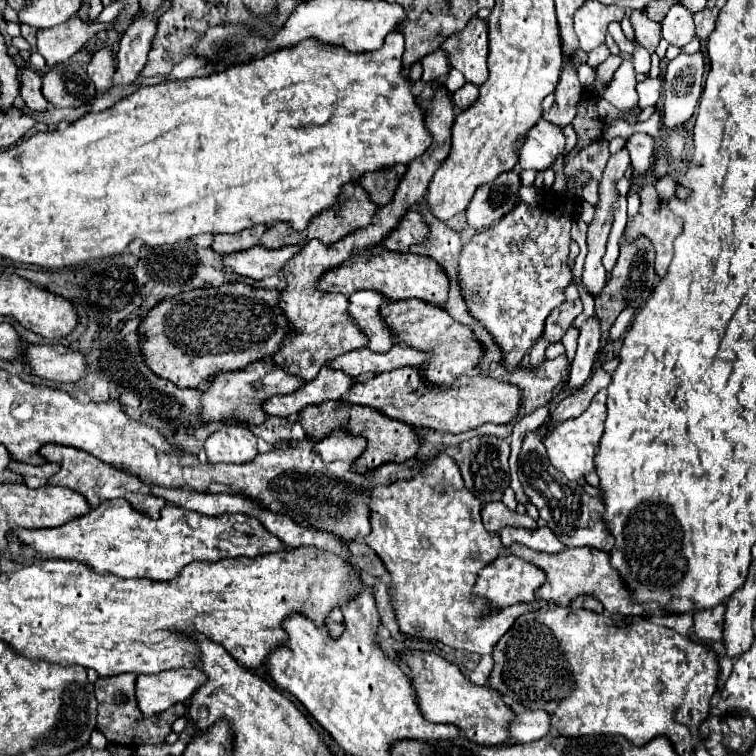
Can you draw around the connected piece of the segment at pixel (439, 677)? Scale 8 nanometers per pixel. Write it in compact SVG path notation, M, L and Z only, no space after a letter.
M404 651L402 661L410 667L410 677L416 687L416 697L422 715L432 723L452 723L462 729L462 733L480 745L506 745L510 743L510 721L514 711L502 701L498 691L484 685L474 685L462 671L436 653L424 651Z

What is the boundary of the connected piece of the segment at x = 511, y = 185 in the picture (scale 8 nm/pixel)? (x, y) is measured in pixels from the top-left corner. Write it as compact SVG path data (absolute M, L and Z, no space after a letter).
M506 171L498 175L492 183L478 187L474 199L466 209L468 225L480 229L500 221L518 203L520 187L522 187L522 179L520 173L516 171Z

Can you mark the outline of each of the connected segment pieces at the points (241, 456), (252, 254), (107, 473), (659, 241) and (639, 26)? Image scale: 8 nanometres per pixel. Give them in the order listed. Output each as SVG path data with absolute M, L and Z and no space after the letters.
M226 421L206 439L206 455L210 463L248 463L258 455L256 437L246 425Z
M260 245L260 247L252 247L250 251L242 251L238 255L228 255L228 257L224 255L224 259L226 259L226 267L230 267L234 273L252 279L264 279L282 271L286 263L300 251L302 251L300 245L280 247L280 249L266 249L264 245Z
M44 445L40 449L40 455L44 455L48 461L62 465L60 473L54 475L54 479L50 479L50 483L70 487L70 489L82 493L88 499L90 507L98 507L102 501L108 501L114 497L124 497L130 501L130 505L134 505L134 509L138 509L150 517L158 517L160 509L166 505L166 501L162 497L154 497L150 493L150 487L146 487L142 481L136 481L130 475L126 475L124 471L118 471L118 469L102 463L100 459L88 455L86 451L80 451L74 447L64 447L64 445Z
M648 179L648 183L642 185L640 203L642 203L640 213L632 221L628 221L624 237L626 239L636 239L638 235L650 237L650 241L656 247L656 273L664 277L674 251L672 241L682 231L682 219L668 209L658 211L660 199L652 179Z
M634 9L630 15L630 21L632 21L634 33L636 33L636 41L642 47L646 47L650 53L654 53L658 47L658 41L660 41L660 23L650 19L646 9L642 9L642 11Z

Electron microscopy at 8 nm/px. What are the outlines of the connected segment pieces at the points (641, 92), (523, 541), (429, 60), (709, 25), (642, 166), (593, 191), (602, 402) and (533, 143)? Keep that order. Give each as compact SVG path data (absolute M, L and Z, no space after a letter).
M660 79L640 81L640 83L638 83L638 97L640 97L638 107L644 109L644 107L648 107L648 105L656 105L658 99L660 99L660 87L662 87Z
M504 527L500 531L500 539L504 543L504 547L510 547L512 543L520 543L520 545L526 545L530 549L536 549L536 551L546 551L546 553L552 553L552 551L564 551L566 545L548 529L548 527L538 527L534 531L530 529L514 529L514 527Z
M436 51L430 53L426 57L422 57L422 67L424 67L424 75L422 75L422 83L430 83L436 79L444 79L448 75L450 67L450 59L446 59L446 51Z
M718 7L714 9L702 9L694 15L694 21L696 21L696 35L700 39L708 39L710 33L714 31L714 23L716 23L716 17L718 17Z
M634 133L626 141L626 149L630 153L634 171L642 173L642 171L650 171L652 169L652 165L654 165L654 153L656 153L656 143L654 143L654 139L650 135Z
M591 178L583 189L582 199L588 201L588 203L592 205L596 205L598 202L598 183L593 178Z
M602 389L598 391L598 395L592 399L590 407L576 419L568 419L566 423L562 423L562 427L556 427L556 431L552 431L550 435L544 437L544 445L548 449L548 459L550 463L562 471L570 481L578 481L580 477L584 477L586 473L596 471L594 465L594 457L598 453L598 445L602 439L602 431L604 431L604 419L606 419L606 399L608 399L608 391Z
M540 119L538 125L534 125L534 131L530 131L530 135L526 137L522 151L518 151L520 167L544 171L552 167L552 163L560 155L564 155L564 149L566 149L566 137L562 129L550 121Z

